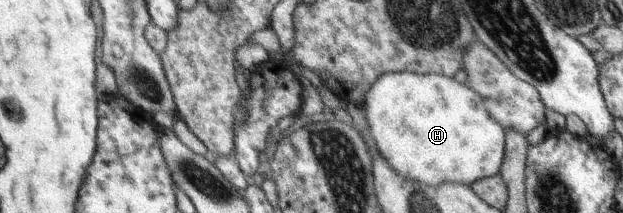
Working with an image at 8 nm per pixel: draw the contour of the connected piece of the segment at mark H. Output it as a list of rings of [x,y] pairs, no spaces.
[[[401,71],[397,73],[382,74],[380,78],[369,88],[364,94],[364,101],[361,104],[364,111],[364,120],[367,123],[368,130],[373,130],[372,142],[377,142],[377,152],[389,162],[389,166],[393,166],[393,170],[397,170],[397,174],[401,174],[404,179],[409,179],[418,183],[426,184],[430,187],[436,187],[441,183],[459,183],[471,186],[482,178],[492,177],[499,172],[501,166],[501,158],[503,156],[503,130],[501,126],[487,114],[487,110],[483,108],[483,100],[479,98],[479,94],[472,87],[463,83],[458,83],[454,79],[440,75],[437,73],[427,73],[420,75],[409,71]]]

